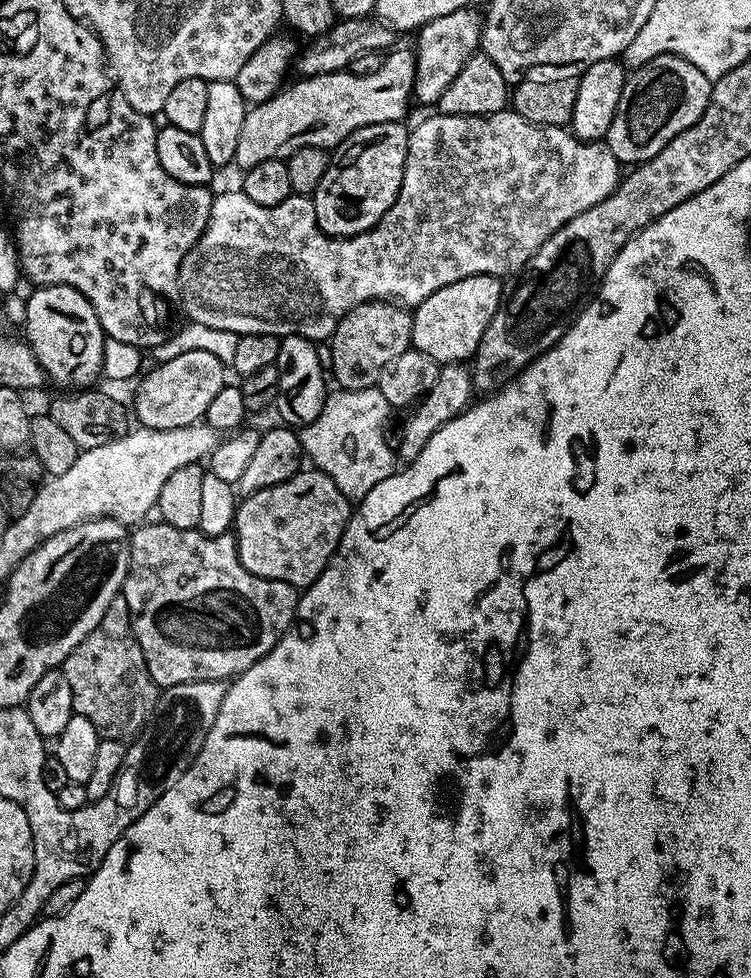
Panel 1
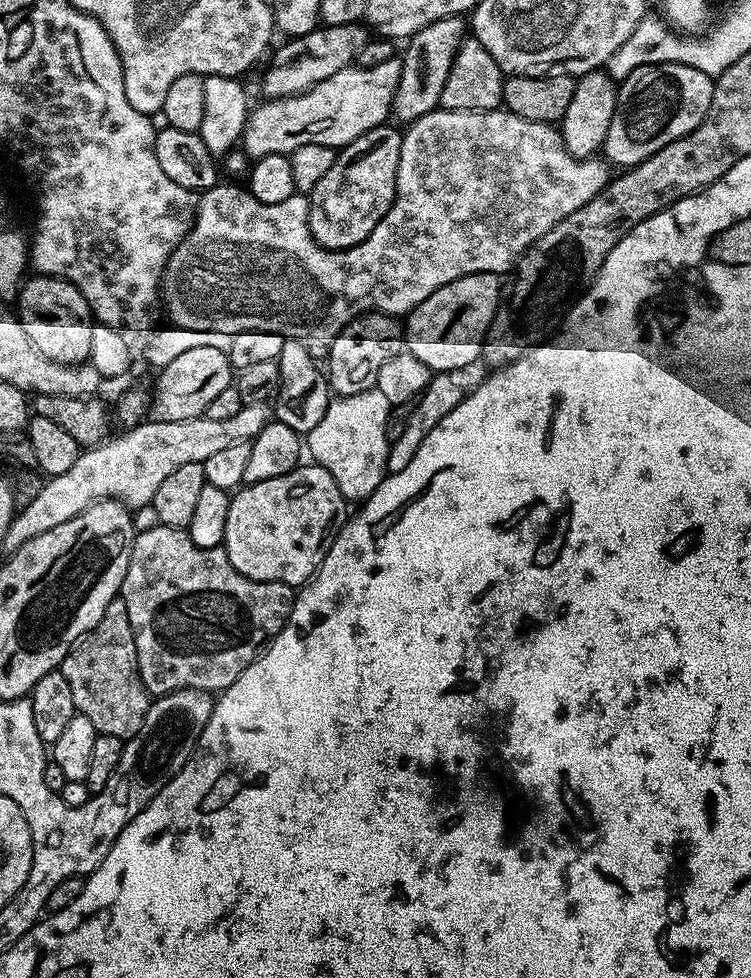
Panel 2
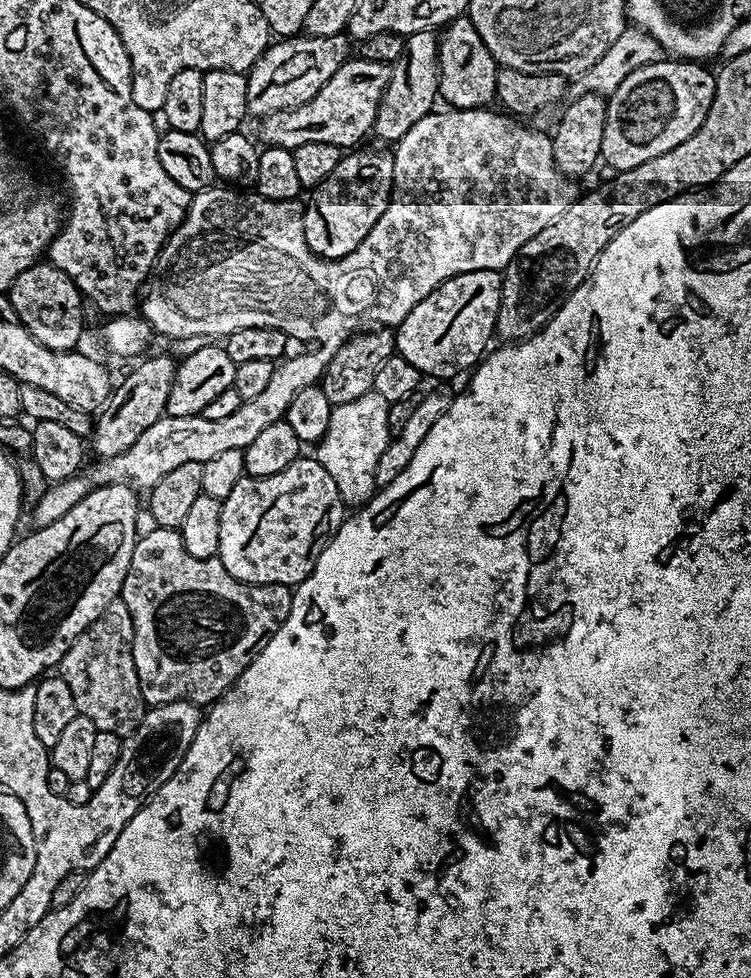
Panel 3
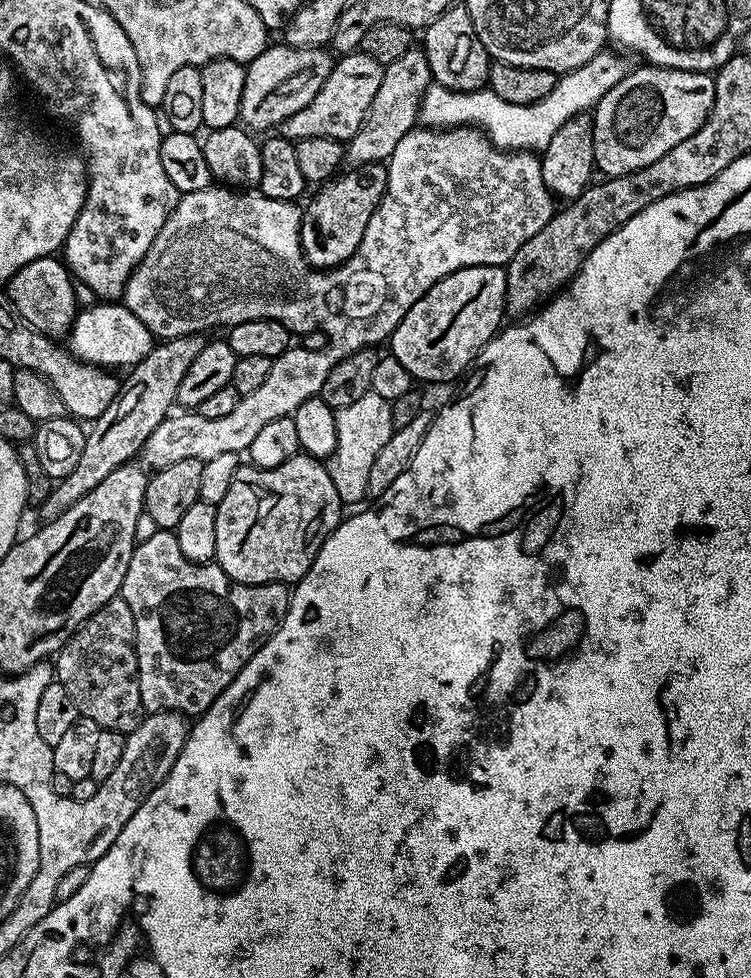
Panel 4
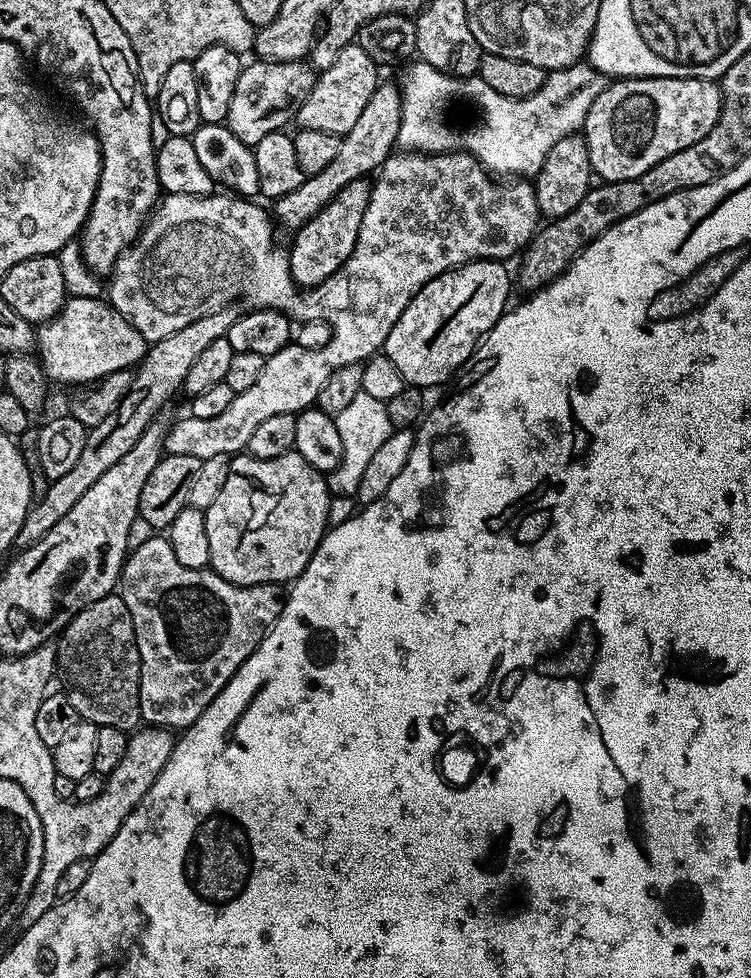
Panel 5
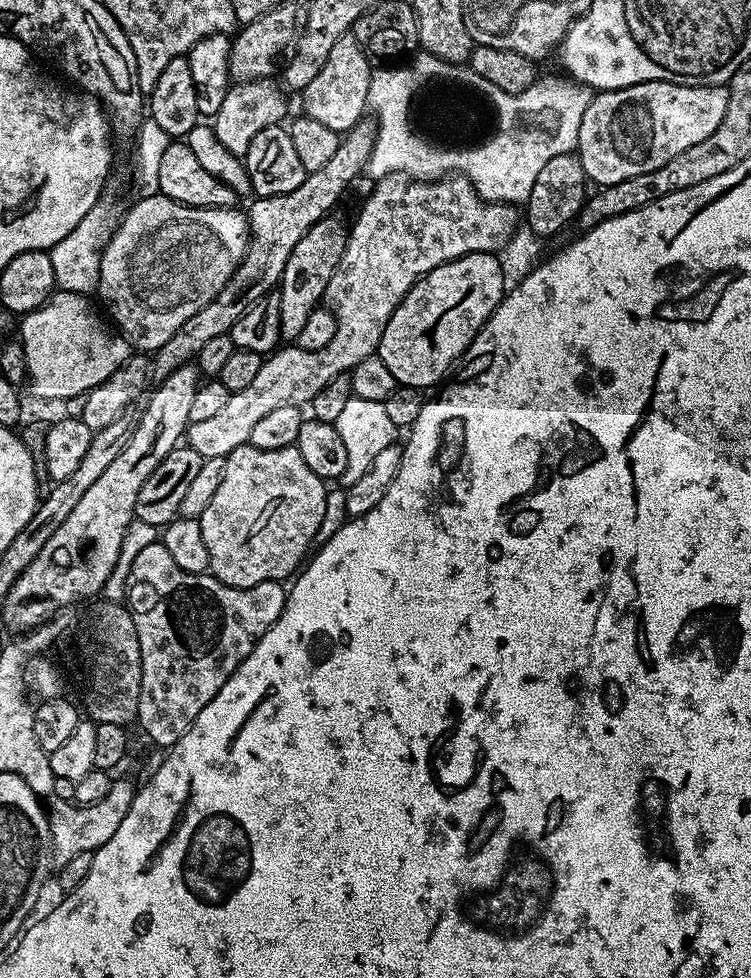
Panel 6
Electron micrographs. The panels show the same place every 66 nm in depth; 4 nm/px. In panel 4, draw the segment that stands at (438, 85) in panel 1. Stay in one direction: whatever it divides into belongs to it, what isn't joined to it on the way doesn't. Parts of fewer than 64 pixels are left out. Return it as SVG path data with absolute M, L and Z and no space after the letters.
M420 46L406 50L398 62L383 65L383 69L382 86L378 86L378 94L374 94L374 102L370 102L370 110L366 110L362 126L358 126L358 134L347 141L346 160L349 165L387 162L394 154L394 146L398 146L398 142L417 127L420 103L428 85L433 83L432 71Z

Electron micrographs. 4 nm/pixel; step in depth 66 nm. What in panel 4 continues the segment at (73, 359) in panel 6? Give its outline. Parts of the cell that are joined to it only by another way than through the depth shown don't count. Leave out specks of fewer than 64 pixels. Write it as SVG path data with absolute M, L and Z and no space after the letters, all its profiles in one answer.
M97 302L92 307L77 311L76 321L67 333L67 340L67 351L76 359L105 370L135 366L142 362L142 358L146 358L146 354L150 354L154 347L151 330L144 325L142 318L136 317L123 302Z

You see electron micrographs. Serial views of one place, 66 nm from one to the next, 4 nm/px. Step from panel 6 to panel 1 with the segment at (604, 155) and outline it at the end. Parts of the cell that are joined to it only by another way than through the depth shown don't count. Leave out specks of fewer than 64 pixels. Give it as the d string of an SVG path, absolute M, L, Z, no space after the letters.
M659 56L635 69L625 79L622 98L618 98L618 110L614 114L614 122L610 122L606 137L614 158L624 166L643 164L645 160L654 158L654 154L663 150L675 136L682 134L682 130L694 126L694 122L702 118L712 93L712 85L713 81L708 80L706 74L698 70L698 66L686 62L681 56Z

